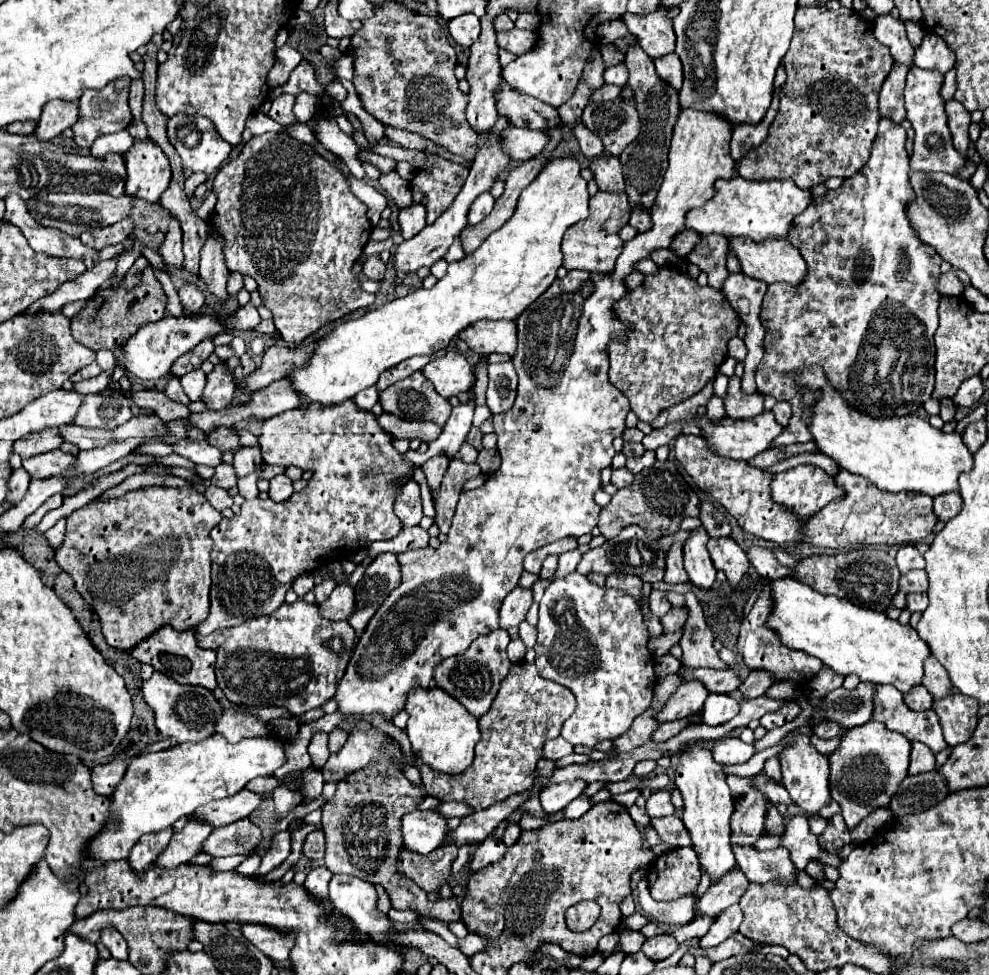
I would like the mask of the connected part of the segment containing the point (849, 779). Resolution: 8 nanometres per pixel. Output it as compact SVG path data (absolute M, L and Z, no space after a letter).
M866 722L844 734L838 750L830 754L830 786L832 798L842 806L842 816L848 828L854 828L870 812L890 802L900 782L908 776L908 764L908 738L888 730L880 722Z

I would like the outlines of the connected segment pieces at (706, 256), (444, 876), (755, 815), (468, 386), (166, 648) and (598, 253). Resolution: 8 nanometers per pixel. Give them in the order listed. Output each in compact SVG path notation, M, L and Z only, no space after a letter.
M706 234L702 236L702 242L688 254L688 260L708 274L708 286L720 290L730 274L726 270L726 254L728 240L720 234Z
M446 842L432 850L432 854L416 854L406 848L398 854L396 870L406 878L414 880L426 892L438 892L442 884L448 882L452 874L452 862L458 856L458 846L454 842Z
M756 788L736 798L734 812L730 816L730 840L740 846L754 846L764 832L764 818L772 802L766 796L756 796Z
M458 350L448 352L440 360L428 362L428 366L424 366L424 374L434 384L436 392L444 398L458 396L460 392L470 392L476 382L468 358Z
M162 626L142 642L138 642L132 652L130 652L138 662L150 664L154 670L168 674L180 684L194 684L194 686L204 686L208 690L216 688L216 678L214 678L214 660L216 652L214 650L204 650L198 648L198 640L194 630L176 630L172 626Z
M598 192L590 198L590 216L584 222L570 226L562 240L562 254L564 266L568 270L588 270L588 272L612 272L616 258L622 252L624 242L620 240L618 232L628 224L631 205L624 194L608 194Z

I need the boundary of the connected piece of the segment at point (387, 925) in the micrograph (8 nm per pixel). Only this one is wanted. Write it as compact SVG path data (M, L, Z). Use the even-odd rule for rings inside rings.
M334 874L330 882L330 900L360 932L380 940L388 940L394 934L392 920L378 910L378 894L372 884L348 874Z

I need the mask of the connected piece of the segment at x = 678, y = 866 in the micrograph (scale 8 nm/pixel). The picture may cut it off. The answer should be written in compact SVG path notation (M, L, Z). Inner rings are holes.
M674 848L658 856L648 868L648 886L654 900L690 896L700 884L700 864L692 848Z

